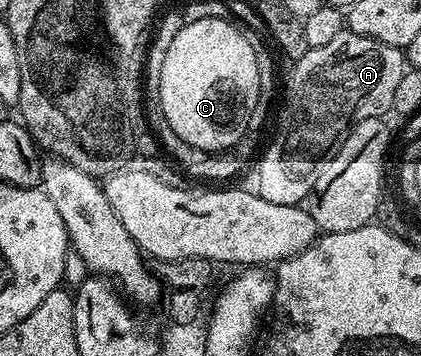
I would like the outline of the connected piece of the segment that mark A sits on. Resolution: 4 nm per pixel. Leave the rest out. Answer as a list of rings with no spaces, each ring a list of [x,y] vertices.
[[[344,31],[332,43],[324,43],[324,47],[307,49],[299,61],[293,62],[292,68],[286,81],[286,102],[278,117],[278,134],[258,165],[256,189],[264,197],[288,199],[291,205],[302,205],[313,193],[320,171],[340,151],[347,133],[364,119],[382,117],[393,110],[396,86],[404,72],[404,53],[399,46]]]

